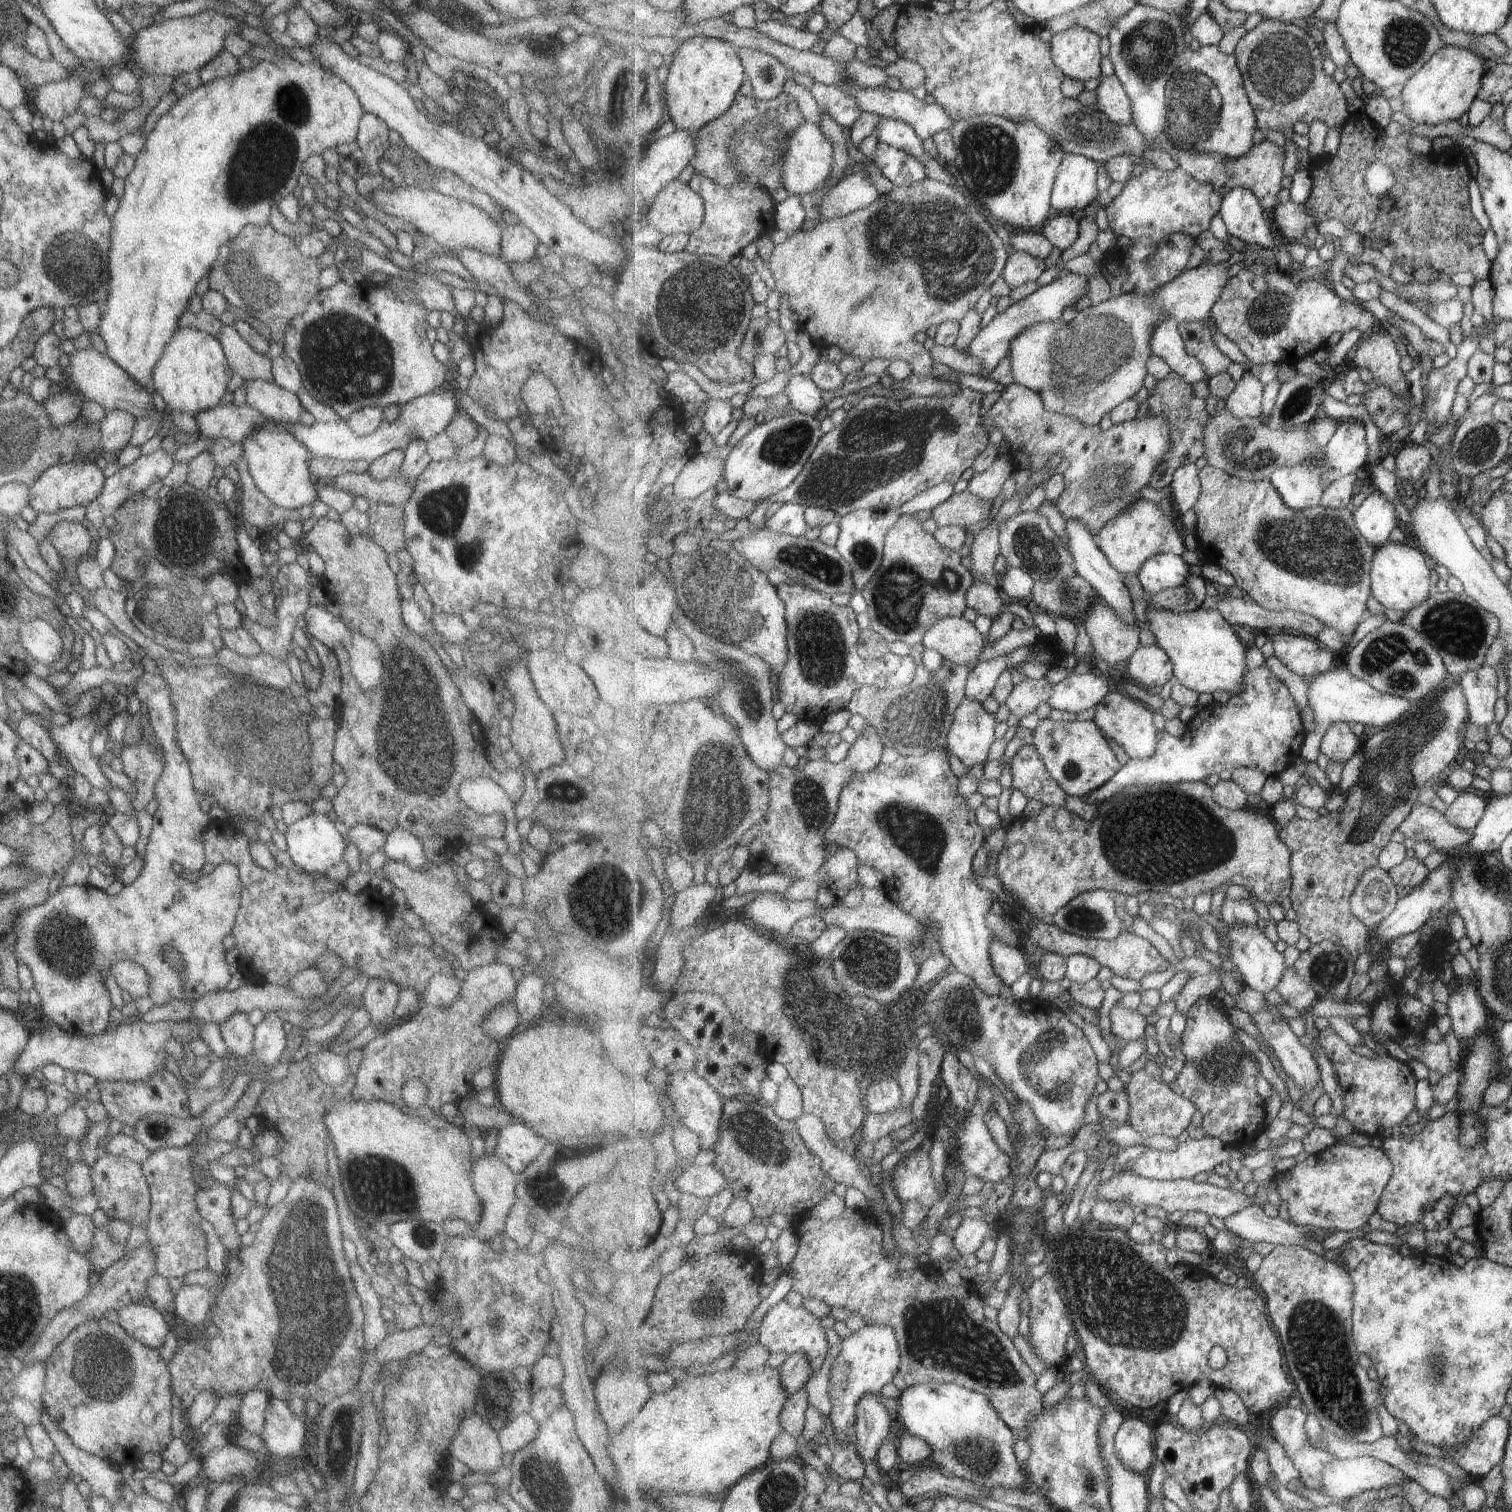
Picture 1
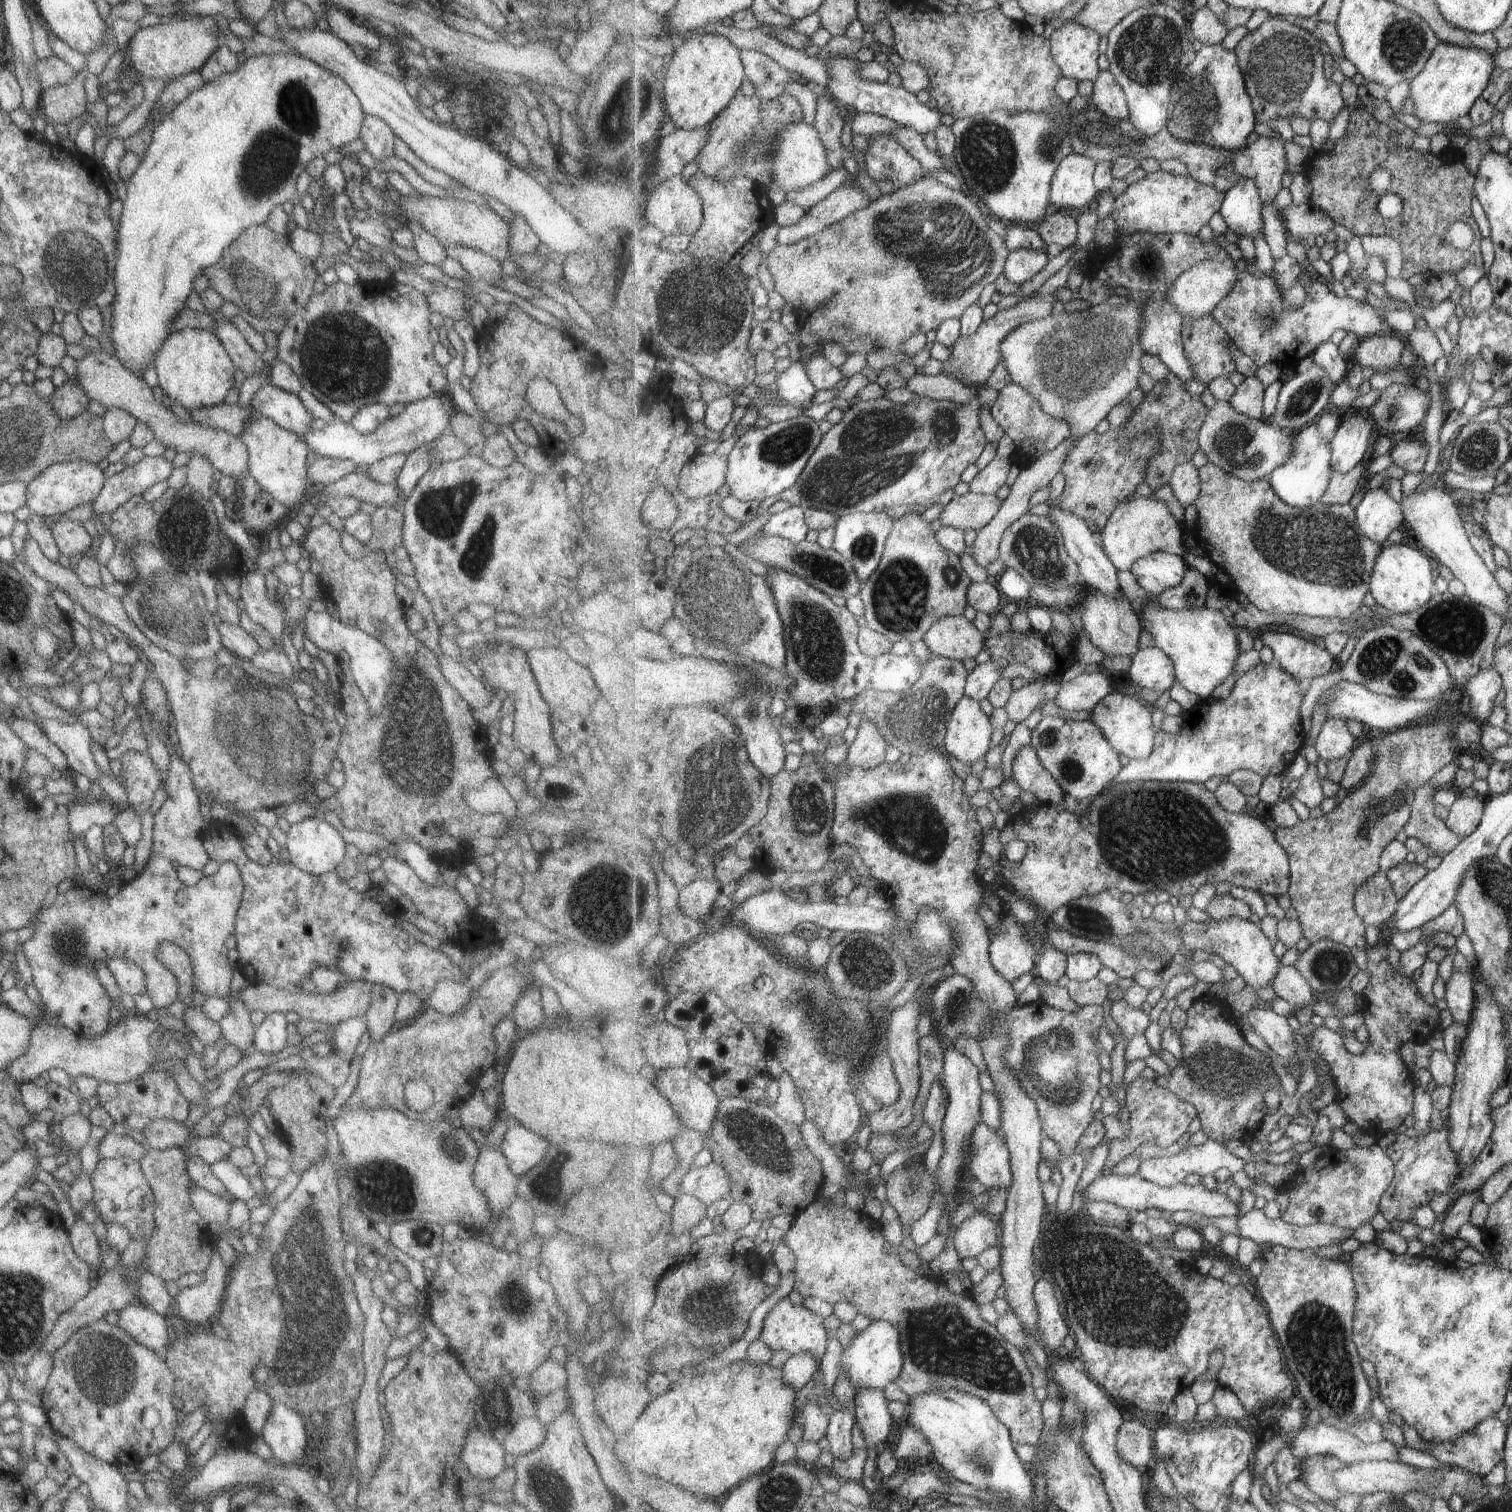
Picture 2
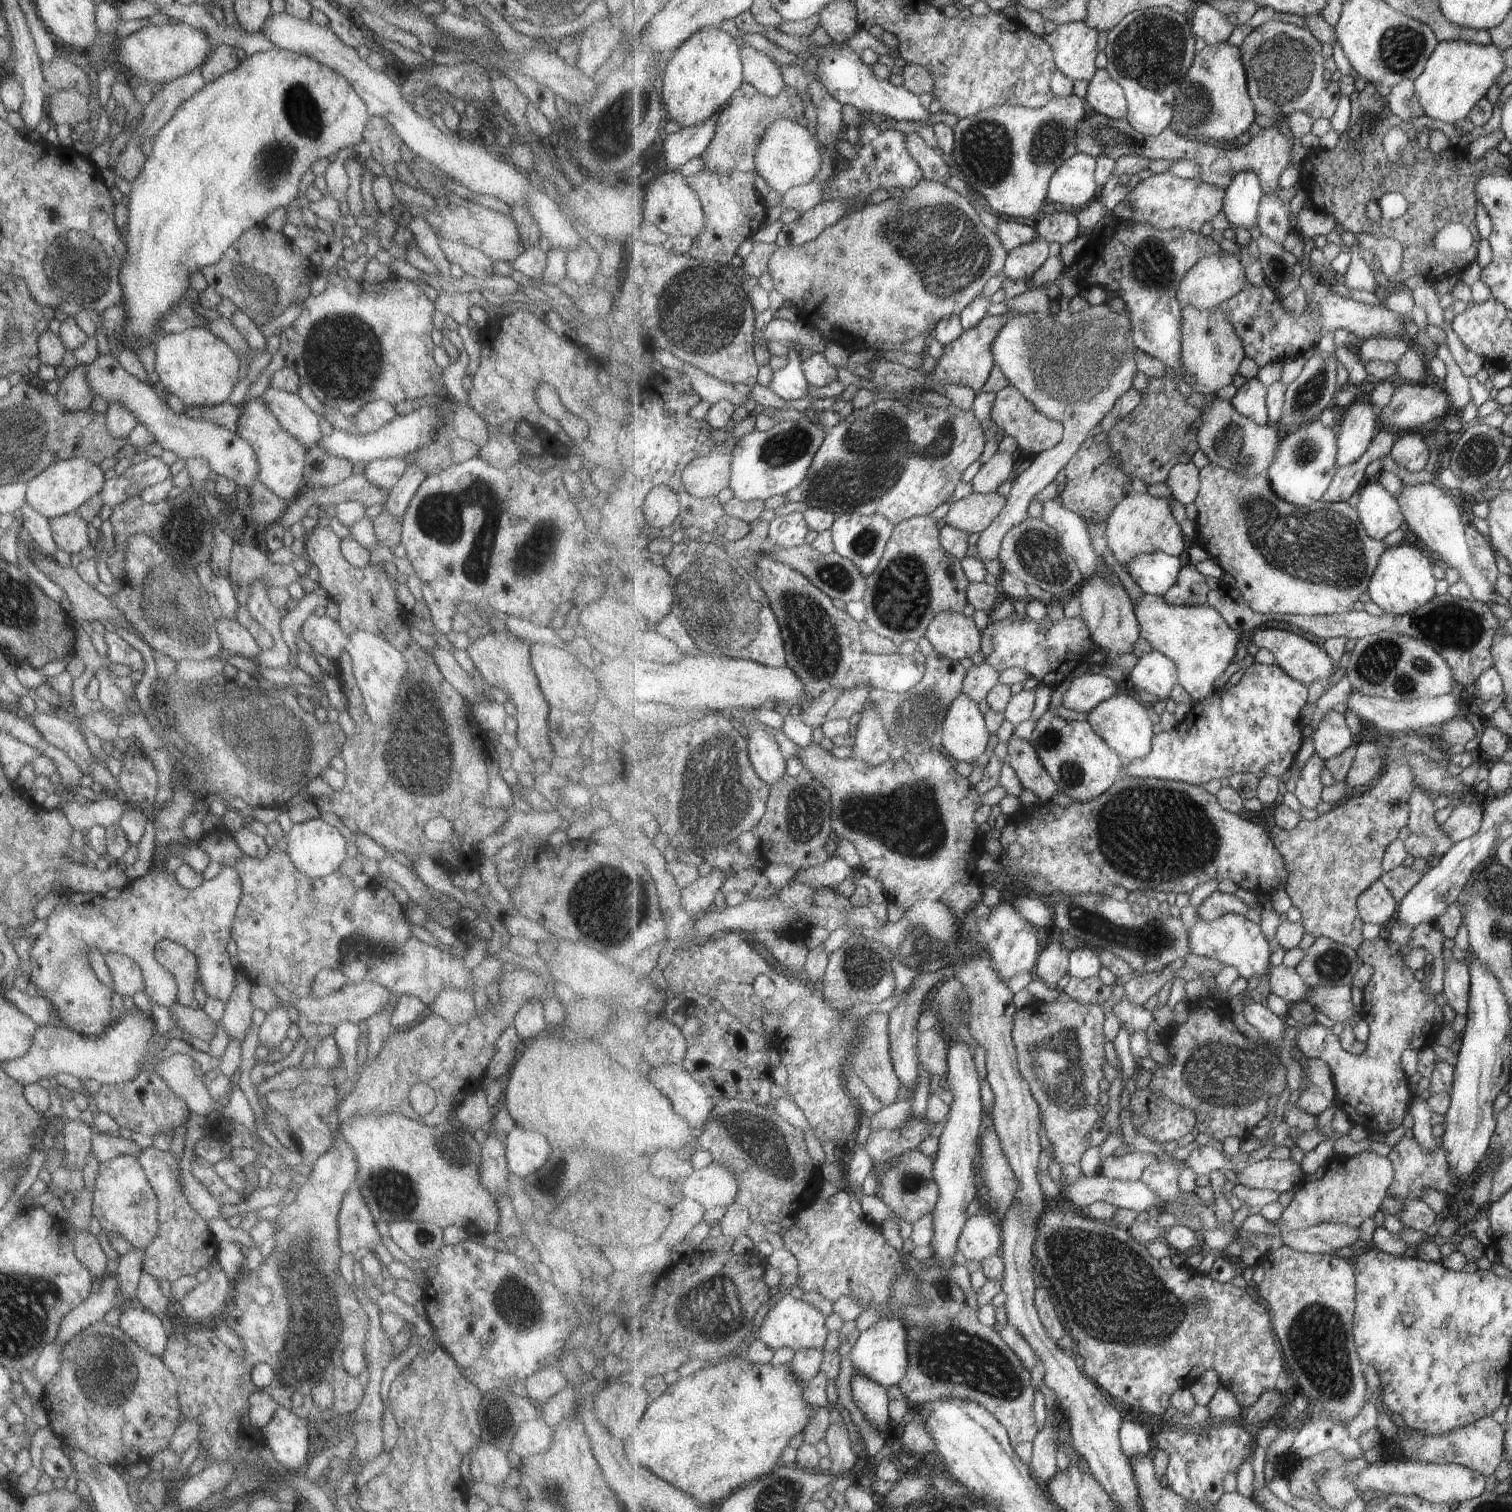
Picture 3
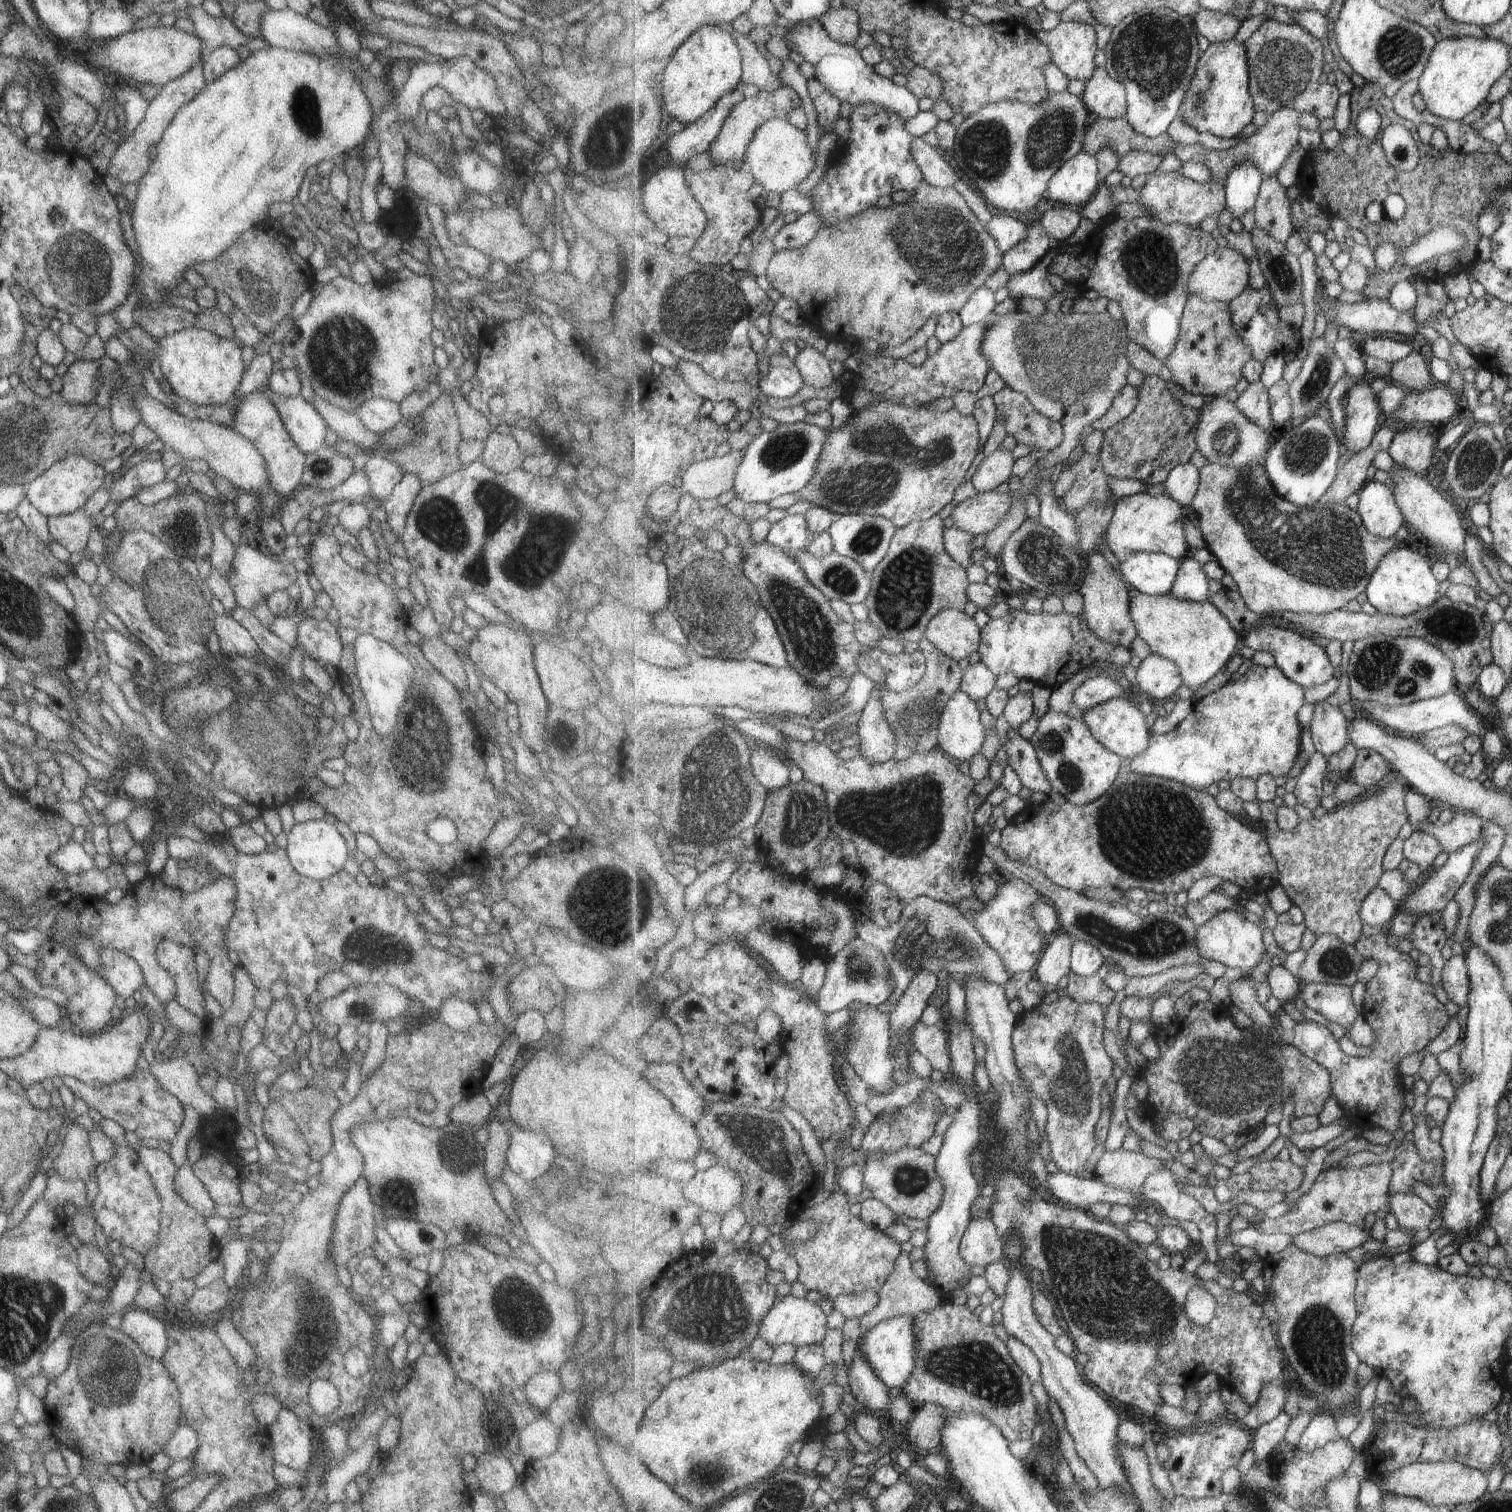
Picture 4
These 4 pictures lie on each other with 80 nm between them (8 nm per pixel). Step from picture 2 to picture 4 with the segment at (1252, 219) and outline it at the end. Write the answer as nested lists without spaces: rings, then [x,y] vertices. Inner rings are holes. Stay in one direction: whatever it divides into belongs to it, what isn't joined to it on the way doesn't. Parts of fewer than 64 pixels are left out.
[[[1253,162],[1241,164],[1223,180],[1226,206],[1234,217],[1240,219],[1256,208],[1265,180],[1263,172]]]

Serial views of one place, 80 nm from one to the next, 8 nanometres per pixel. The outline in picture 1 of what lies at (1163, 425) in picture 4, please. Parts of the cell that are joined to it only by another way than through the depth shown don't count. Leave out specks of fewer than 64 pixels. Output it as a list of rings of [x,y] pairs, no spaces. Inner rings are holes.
[[[1171,371],[1167,378],[1157,382],[1156,387],[1149,392],[1146,401],[1140,404],[1136,418],[1142,419],[1150,416],[1162,416],[1170,422],[1171,444],[1169,450],[1163,455],[1163,460],[1159,463],[1156,471],[1151,477],[1149,486],[1154,489],[1167,489],[1173,482],[1175,471],[1183,465],[1197,462],[1206,451],[1204,445],[1204,436],[1207,423],[1211,420],[1207,412],[1205,399],[1197,396],[1193,392],[1193,386],[1187,382],[1178,372]]]

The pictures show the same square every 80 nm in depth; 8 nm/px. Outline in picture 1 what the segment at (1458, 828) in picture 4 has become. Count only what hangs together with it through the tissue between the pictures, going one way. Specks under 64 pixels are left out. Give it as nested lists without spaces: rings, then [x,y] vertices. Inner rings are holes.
[[[1471,790],[1470,792],[1462,791],[1448,806],[1446,815],[1451,824],[1472,832],[1481,822],[1487,807],[1487,800],[1483,796],[1473,794]]]

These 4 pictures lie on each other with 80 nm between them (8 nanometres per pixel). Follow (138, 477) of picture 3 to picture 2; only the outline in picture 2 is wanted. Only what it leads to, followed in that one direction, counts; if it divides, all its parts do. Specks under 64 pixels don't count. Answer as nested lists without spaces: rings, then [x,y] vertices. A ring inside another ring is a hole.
[[[162,455],[143,456],[133,466],[126,466],[121,472],[107,478],[97,496],[90,503],[91,516],[110,514],[129,498],[141,495],[149,486],[165,481],[174,470],[171,462]]]

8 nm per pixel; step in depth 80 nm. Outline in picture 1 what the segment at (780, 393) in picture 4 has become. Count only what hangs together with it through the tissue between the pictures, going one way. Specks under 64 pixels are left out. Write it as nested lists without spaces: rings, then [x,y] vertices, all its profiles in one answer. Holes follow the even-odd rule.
[[[809,375],[791,376],[784,393],[790,402],[789,407],[806,415],[815,416],[826,404],[823,400],[823,390]]]

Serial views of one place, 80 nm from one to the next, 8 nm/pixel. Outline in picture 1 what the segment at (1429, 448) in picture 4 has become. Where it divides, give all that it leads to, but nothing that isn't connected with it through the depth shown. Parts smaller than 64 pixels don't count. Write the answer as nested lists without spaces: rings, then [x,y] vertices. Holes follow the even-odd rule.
[[[1411,442],[1396,454],[1396,467],[1399,480],[1407,480],[1412,484],[1419,480],[1431,464],[1431,452],[1419,444]]]

